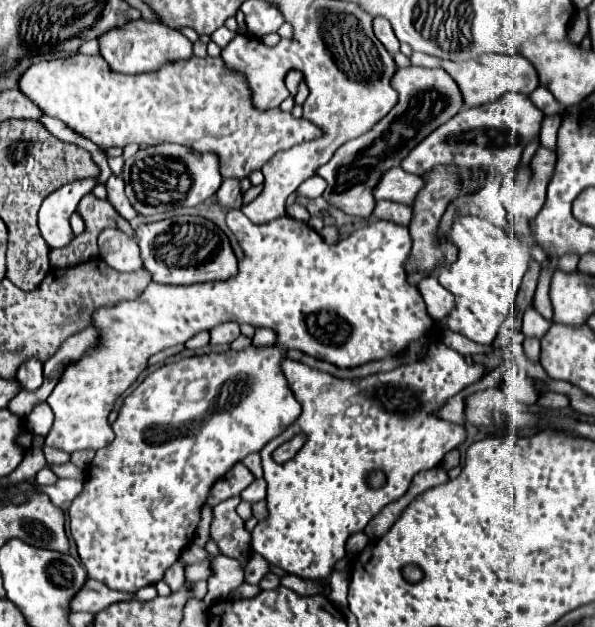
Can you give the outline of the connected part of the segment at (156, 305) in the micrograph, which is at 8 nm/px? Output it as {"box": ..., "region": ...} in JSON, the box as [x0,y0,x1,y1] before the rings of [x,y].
{"box":[46,211,442,451],"region":[[[230,211],[226,215],[228,229],[236,235],[238,245],[244,251],[244,261],[238,263],[238,273],[226,281],[194,283],[194,285],[160,285],[150,283],[144,293],[132,301],[120,301],[114,307],[100,307],[92,315],[92,325],[98,329],[98,343],[80,361],[66,367],[54,387],[48,403],[54,411],[54,425],[46,437],[46,445],[62,451],[102,449],[114,441],[114,431],[108,423],[108,415],[114,409],[116,399],[148,369],[148,359],[166,347],[186,343],[200,331],[236,321],[252,327],[266,327],[276,331],[276,347],[288,351],[298,349],[320,361],[328,361],[336,367],[358,367],[370,361],[386,357],[402,357],[406,349],[420,337],[442,341],[442,329],[432,321],[426,311],[420,291],[406,281],[404,261],[412,249],[412,239],[406,227],[390,221],[374,221],[364,229],[354,231],[348,239],[328,245],[306,223],[288,215],[256,225],[244,213]]]}

